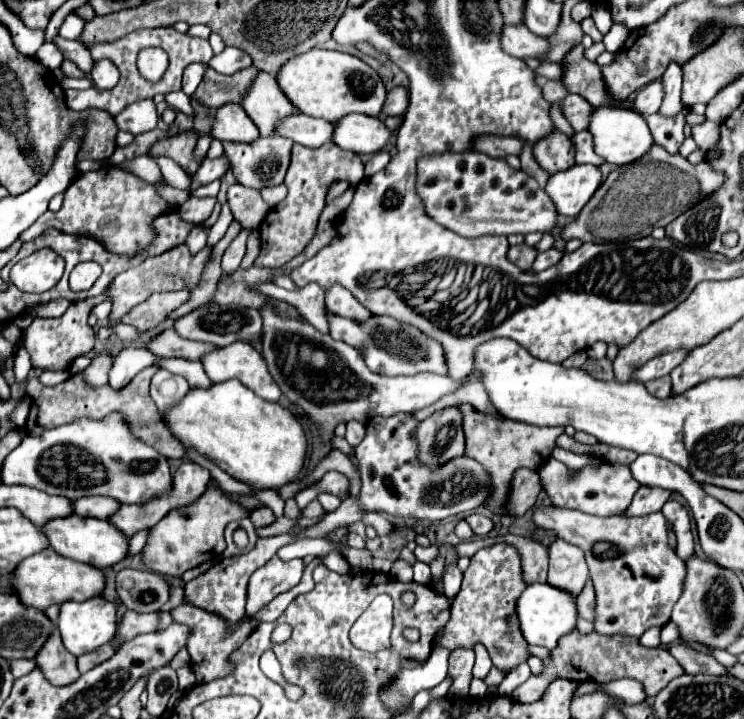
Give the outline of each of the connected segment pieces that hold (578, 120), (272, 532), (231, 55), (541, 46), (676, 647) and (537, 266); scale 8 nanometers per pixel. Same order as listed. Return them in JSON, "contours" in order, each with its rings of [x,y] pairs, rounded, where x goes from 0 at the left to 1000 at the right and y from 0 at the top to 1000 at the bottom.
{"contours":[[[[763,131],[763,134],[755,139],[753,147],[755,147],[758,164],[766,170],[766,175],[769,175],[774,184],[790,178],[790,161],[793,161],[793,156],[796,156],[796,147],[793,147],[782,134]]],[[[371,720],[363,732],[355,732],[355,734],[344,734],[344,743],[349,748],[360,748],[360,745],[374,745],[374,743],[382,743],[387,740],[392,732],[398,729],[398,723],[387,723],[387,720]]],[[[301,67],[296,75],[285,78],[285,83],[280,86],[280,92],[296,103],[312,103],[325,95],[333,95],[336,89],[339,89],[336,78],[331,72],[323,72],[320,67]]],[[[704,33],[694,36],[675,36],[672,47],[672,64],[677,72],[694,81],[723,81],[731,72],[737,72],[737,58],[704,39]]],[[[925,893],[901,896],[901,910],[914,921],[922,937],[978,937],[970,924],[965,924],[957,912],[949,907],[927,898]]],[[[739,345],[739,348],[734,348],[734,350],[726,350],[726,353],[720,356],[718,367],[715,367],[715,378],[728,378],[728,376],[745,370],[753,359],[755,359],[755,350],[750,350],[747,345]]]]}

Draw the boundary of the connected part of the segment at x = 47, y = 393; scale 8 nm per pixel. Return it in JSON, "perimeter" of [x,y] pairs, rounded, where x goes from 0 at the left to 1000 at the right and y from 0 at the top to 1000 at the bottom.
{"perimeter":[[[196,512],[175,534],[169,534],[161,542],[153,542],[148,534],[121,537],[113,529],[110,517],[97,520],[91,529],[70,537],[70,540],[59,537],[51,526],[40,526],[35,531],[35,540],[40,540],[43,567],[40,567],[40,579],[38,579],[38,587],[35,587],[35,598],[40,604],[54,604],[59,598],[75,595],[81,590],[91,590],[91,584],[99,584],[102,579],[118,579],[118,581],[137,584],[140,579],[145,579],[151,573],[159,573],[159,576],[164,576],[167,587],[172,590],[177,606],[196,615],[199,620],[204,620],[207,626],[212,626],[223,637],[247,637],[247,631],[250,631],[247,623],[242,623],[242,618],[237,618],[237,612],[231,612],[226,595],[220,595],[220,587],[215,584],[215,573],[212,573],[210,562],[204,559],[202,548],[199,548],[202,526],[207,523],[207,517],[210,517],[210,512]]]}

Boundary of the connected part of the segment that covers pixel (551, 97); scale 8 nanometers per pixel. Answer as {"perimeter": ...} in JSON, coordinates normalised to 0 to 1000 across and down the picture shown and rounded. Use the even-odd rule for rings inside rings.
{"perimeter":[[[720,106],[720,117],[728,122],[728,134],[737,142],[753,142],[763,131],[761,122],[753,117],[753,111],[734,111],[734,108]]]}

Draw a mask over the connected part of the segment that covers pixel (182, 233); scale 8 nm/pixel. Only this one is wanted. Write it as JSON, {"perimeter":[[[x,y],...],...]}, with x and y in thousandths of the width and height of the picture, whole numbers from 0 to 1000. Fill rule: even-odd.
{"perimeter":[[[223,295],[204,309],[204,317],[210,323],[210,334],[204,334],[204,339],[191,350],[191,356],[212,356],[228,345],[247,339],[255,317],[261,314],[245,309],[239,303],[239,295]]]}

